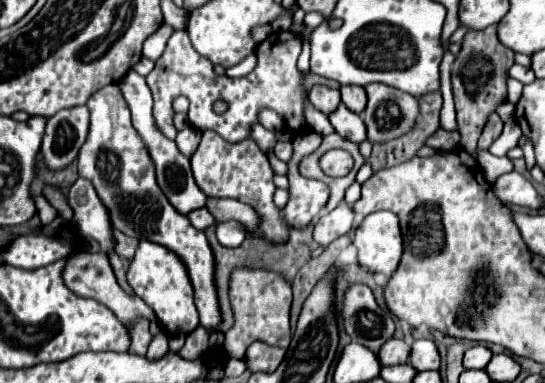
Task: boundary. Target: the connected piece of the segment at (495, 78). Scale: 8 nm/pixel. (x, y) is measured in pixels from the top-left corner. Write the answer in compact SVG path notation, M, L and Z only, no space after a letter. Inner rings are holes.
M496 25L482 31L468 31L462 39L462 49L452 65L452 89L456 103L458 131L462 135L462 147L466 151L476 151L480 131L484 129L490 113L496 113L496 105L506 101L506 81L508 69L514 65L514 51L500 45L496 39Z

